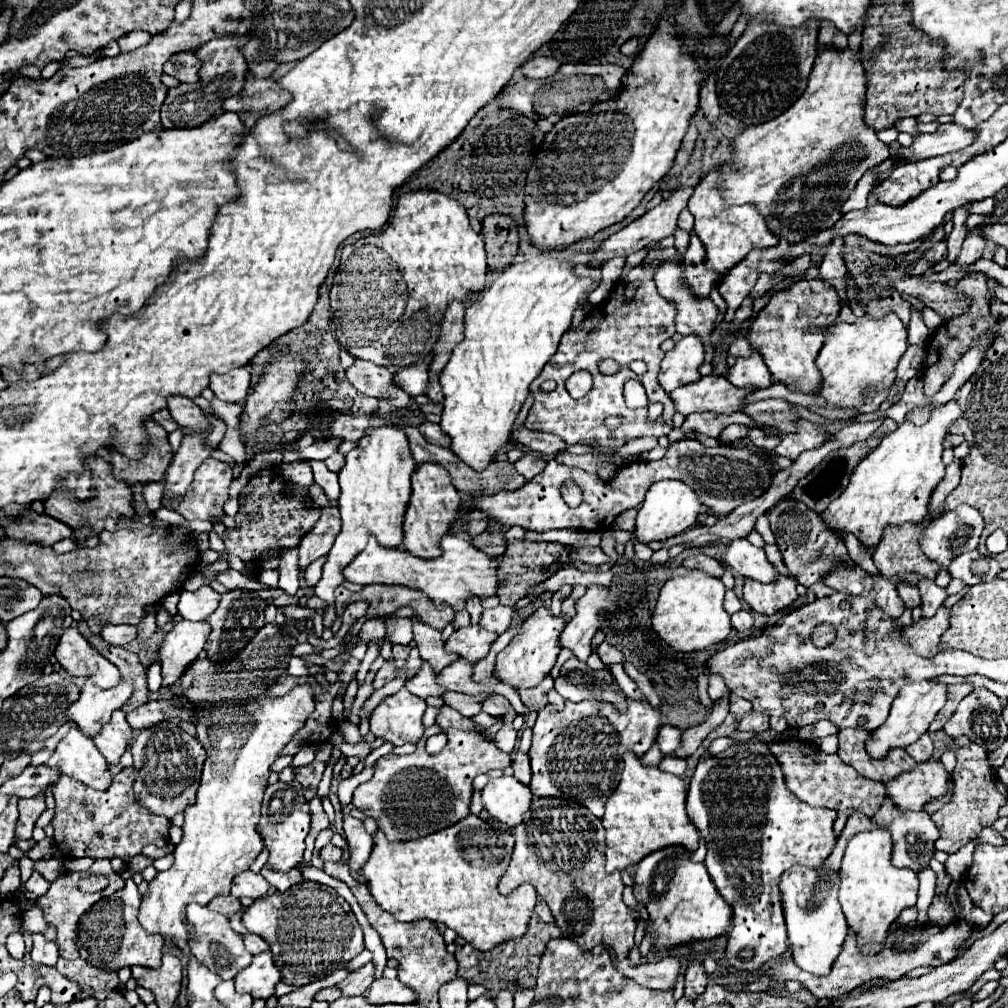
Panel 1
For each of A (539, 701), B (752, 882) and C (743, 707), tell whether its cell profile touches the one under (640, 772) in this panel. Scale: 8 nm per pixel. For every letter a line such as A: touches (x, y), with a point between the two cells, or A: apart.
A: apart
B: touches (688, 815)
C: apart

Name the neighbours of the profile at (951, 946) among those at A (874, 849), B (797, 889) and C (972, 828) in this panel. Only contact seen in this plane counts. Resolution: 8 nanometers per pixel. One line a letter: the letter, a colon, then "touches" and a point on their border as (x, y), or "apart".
A: touches (860, 949)
B: touches (831, 965)
C: apart

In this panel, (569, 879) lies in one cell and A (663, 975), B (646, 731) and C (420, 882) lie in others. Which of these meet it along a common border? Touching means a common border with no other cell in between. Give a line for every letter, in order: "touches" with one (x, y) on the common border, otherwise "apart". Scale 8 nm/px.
A: touches (617, 956)
B: touches (553, 797)
C: touches (505, 871)

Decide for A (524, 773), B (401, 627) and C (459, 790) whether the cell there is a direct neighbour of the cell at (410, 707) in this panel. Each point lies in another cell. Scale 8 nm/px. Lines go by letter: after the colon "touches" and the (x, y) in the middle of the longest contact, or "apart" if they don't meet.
A: apart
B: apart
C: touches (421, 737)

